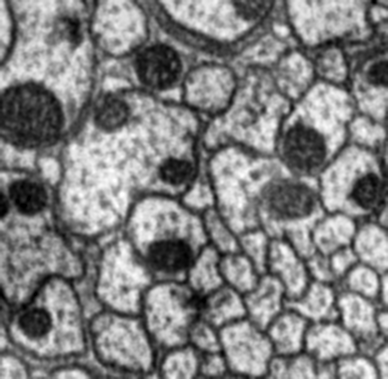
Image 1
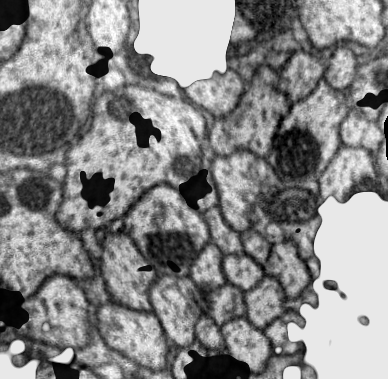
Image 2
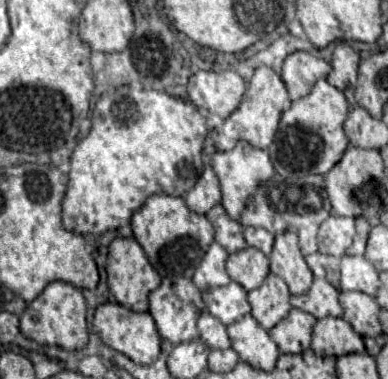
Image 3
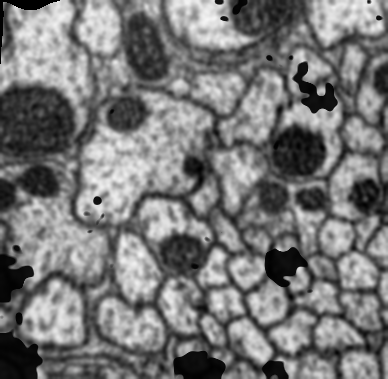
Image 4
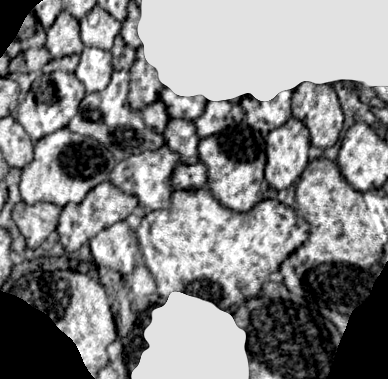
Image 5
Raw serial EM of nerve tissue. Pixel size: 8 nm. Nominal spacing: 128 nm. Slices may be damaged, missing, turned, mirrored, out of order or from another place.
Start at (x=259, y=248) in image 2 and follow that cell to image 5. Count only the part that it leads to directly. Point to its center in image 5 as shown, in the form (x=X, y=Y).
(x=155, y=115)

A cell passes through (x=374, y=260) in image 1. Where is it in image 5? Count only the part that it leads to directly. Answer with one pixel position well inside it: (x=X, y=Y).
(x=63, y=37)

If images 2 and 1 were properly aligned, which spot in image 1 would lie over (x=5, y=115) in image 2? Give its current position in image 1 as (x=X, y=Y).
(x=1, y=111)

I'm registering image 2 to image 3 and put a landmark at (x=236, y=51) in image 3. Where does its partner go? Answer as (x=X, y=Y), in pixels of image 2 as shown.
(x=238, y=47)

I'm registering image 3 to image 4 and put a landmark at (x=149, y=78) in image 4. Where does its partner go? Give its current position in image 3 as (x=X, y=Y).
(x=151, y=75)

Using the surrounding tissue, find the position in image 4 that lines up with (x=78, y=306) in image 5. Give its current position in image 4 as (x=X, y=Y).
(x=226, y=25)

